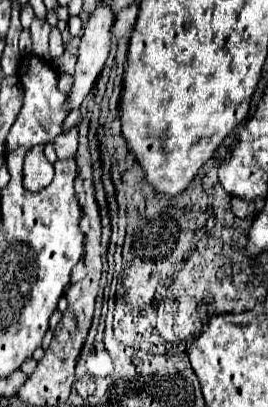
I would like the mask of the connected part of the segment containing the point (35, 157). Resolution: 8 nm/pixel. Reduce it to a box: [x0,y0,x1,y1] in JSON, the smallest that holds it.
[23,145,54,192]

